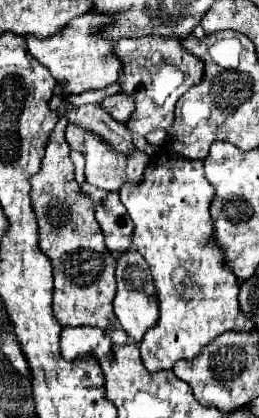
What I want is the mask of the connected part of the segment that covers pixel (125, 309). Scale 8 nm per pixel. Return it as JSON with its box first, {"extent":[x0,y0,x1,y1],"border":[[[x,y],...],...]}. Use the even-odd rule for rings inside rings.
{"extent":[113,251,159,341],"border":[[[137,251],[121,253],[117,257],[117,273],[115,273],[115,277],[117,277],[117,293],[115,293],[115,299],[113,299],[115,315],[117,315],[119,323],[121,323],[121,327],[127,331],[127,335],[133,341],[141,341],[143,333],[149,327],[153,327],[157,323],[157,319],[159,319],[159,313],[157,313],[159,305],[157,305],[153,279],[151,279],[147,261]]]}

